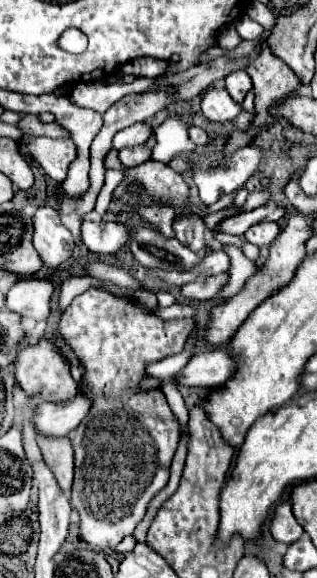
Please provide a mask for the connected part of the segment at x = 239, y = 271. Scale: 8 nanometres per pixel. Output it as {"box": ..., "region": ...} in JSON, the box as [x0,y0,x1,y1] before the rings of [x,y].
{"box":[217,246,257,300],"region":[[[223,246],[223,250],[229,256],[231,266],[229,266],[229,282],[219,292],[219,296],[217,296],[219,300],[235,296],[245,286],[245,282],[257,272],[257,266],[241,252],[241,248],[237,248],[237,246]]]}

